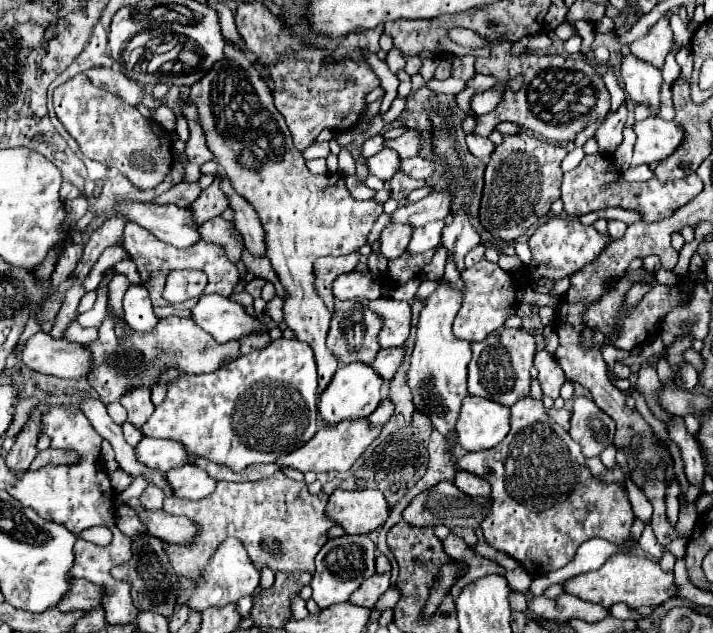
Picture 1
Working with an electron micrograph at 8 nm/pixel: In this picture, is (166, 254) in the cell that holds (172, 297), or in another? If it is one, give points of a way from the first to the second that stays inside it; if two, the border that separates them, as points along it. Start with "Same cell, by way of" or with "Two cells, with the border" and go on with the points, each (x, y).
Two cells, with the border (169, 305), (168, 301), (165, 301), (165, 299), (163, 299), (162, 296), (166, 276), (169, 271), (191, 269), (203, 270), (208, 277), (207, 285)

